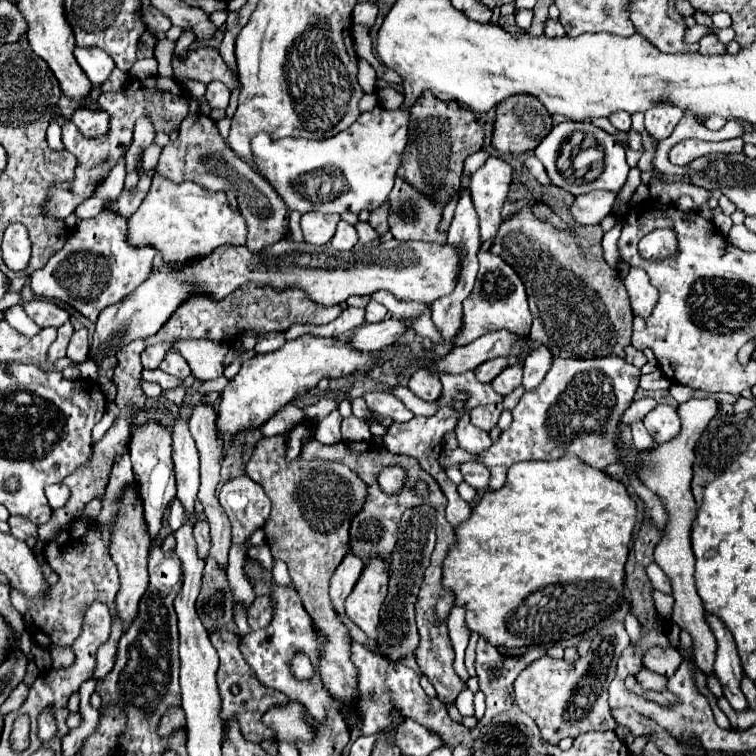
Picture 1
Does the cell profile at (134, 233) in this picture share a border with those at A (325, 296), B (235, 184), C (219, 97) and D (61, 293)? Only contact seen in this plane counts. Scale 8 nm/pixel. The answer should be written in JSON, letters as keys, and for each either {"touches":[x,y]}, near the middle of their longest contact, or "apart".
{"A":{"touches":[212,251]},"B":{"touches":[188,181]},"C":"apart","D":{"touches":[133,245]}}

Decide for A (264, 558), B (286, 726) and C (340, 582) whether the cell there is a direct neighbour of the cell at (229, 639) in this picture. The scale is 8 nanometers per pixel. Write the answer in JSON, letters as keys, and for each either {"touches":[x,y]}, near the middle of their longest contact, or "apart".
{"A":"apart","B":{"touches":[265,713]},"C":"apart"}

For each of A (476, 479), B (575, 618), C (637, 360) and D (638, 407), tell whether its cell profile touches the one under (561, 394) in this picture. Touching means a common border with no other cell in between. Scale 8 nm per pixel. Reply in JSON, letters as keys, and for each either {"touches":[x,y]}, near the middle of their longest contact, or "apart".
{"A":{"touches":[488,469]},"B":{"touches":[546,459]},"C":{"touches":[631,363]},"D":{"touches":[624,412]}}

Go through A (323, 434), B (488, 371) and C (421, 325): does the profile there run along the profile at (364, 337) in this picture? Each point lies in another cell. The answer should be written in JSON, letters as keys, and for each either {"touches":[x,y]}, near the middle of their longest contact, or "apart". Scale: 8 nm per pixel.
{"A":"apart","B":"apart","C":{"touches":[405,318]}}

